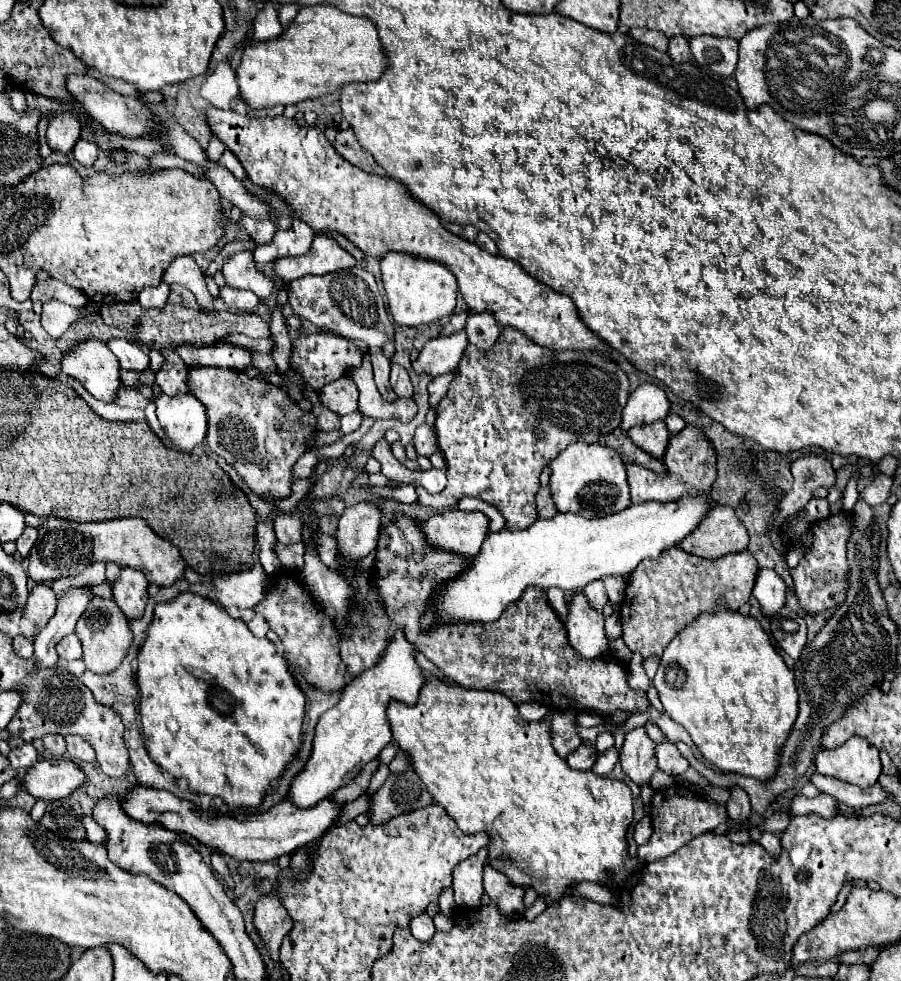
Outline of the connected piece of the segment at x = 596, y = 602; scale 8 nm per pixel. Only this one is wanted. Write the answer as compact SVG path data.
M602 581L588 583L588 587L584 587L584 595L588 597L590 605L592 605L596 611L602 611L602 607L604 607L606 601L608 601L608 595L606 595L606 589L604 589L604 583L602 583Z

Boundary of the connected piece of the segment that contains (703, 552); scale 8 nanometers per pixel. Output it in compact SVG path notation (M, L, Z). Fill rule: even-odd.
M716 505L708 517L686 537L680 547L702 559L720 559L748 547L748 531L728 505Z

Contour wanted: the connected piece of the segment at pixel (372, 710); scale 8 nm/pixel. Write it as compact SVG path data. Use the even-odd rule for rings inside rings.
M396 629L394 639L384 651L380 663L370 671L364 671L352 679L344 689L340 703L326 711L314 731L312 753L304 769L292 779L286 799L296 807L314 807L322 799L332 797L332 793L348 785L360 769L376 759L380 751L392 741L390 723L386 719L386 707L390 699L414 705L418 701L418 691L426 677L414 661L414 647L404 639L402 631Z

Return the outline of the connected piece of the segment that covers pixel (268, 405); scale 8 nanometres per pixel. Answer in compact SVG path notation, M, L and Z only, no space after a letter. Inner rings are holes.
M190 367L188 369L188 393L192 393L208 409L208 447L226 459L230 467L238 471L246 487L252 489L264 501L288 499L292 493L294 475L290 461L298 461L312 445L316 437L316 415L300 409L300 405L288 395L284 387L266 383L264 379L248 377L236 369L222 367ZM284 459L274 479L266 479L270 461Z

